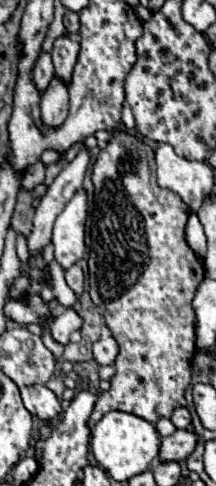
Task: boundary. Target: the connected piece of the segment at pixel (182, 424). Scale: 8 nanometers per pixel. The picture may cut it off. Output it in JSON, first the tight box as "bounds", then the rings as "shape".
{"bounds":[170,408,192,428],"shape":[[[176,408],[170,420],[172,420],[172,424],[174,424],[176,428],[190,428],[190,422],[192,422],[188,408]]]}

